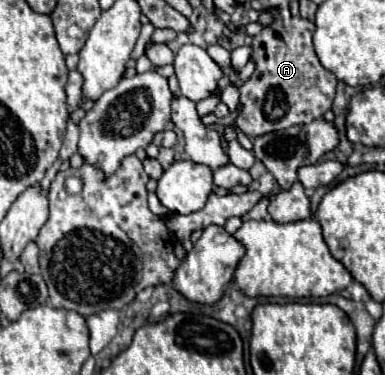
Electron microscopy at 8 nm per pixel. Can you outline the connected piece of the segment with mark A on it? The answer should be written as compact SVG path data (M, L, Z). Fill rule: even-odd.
M291 16L289 20L275 18L269 28L263 28L253 38L253 56L255 72L239 88L243 110L237 116L235 124L249 138L263 136L273 132L277 124L275 112L287 112L287 128L295 124L307 124L315 118L321 118L333 102L335 88L333 72L325 70L313 50L313 32L315 24L301 16Z

